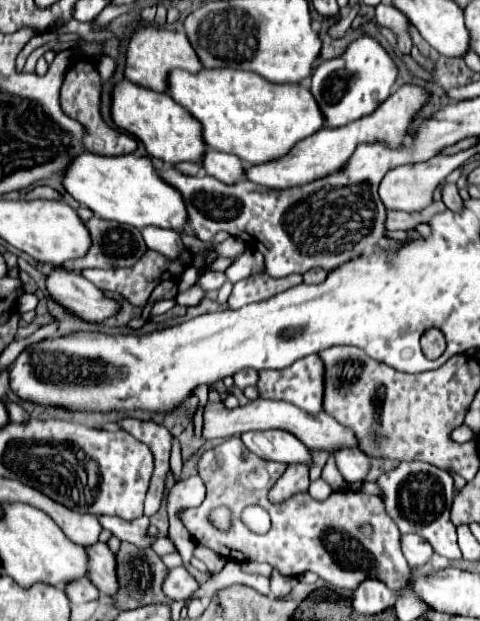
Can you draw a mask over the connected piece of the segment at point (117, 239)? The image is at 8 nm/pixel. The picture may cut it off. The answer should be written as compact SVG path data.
M92 217L90 221L86 221L86 227L90 229L92 235L92 247L90 251L78 259L78 261L68 261L66 269L120 269L120 267L130 267L134 263L138 263L138 257L142 257L142 253L146 253L146 243L142 241L142 233L132 227L132 225L122 225L116 221L106 221L100 217Z

